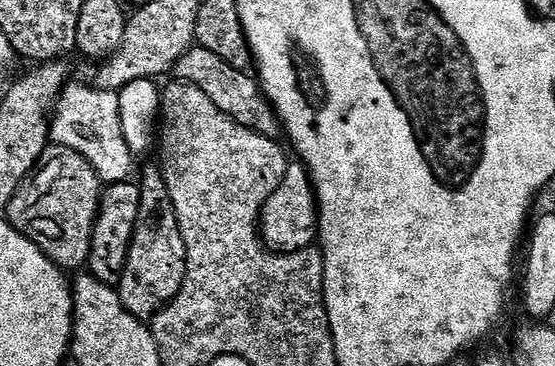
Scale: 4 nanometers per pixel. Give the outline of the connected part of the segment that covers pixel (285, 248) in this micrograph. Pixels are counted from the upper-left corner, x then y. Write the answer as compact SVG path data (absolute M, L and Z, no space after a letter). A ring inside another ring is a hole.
M302 163L288 164L281 187L269 195L265 207L259 213L259 235L263 244L273 253L302 253L316 244L319 236L319 207L315 204L315 188L311 186L311 172Z

